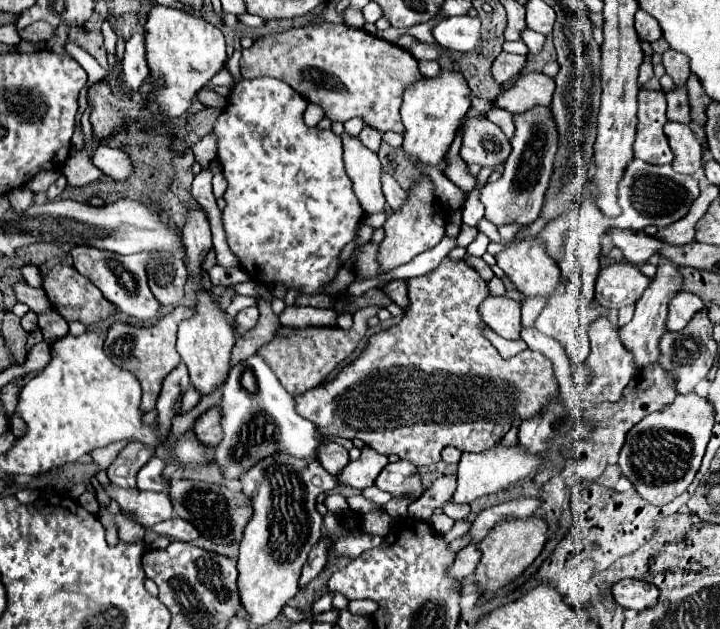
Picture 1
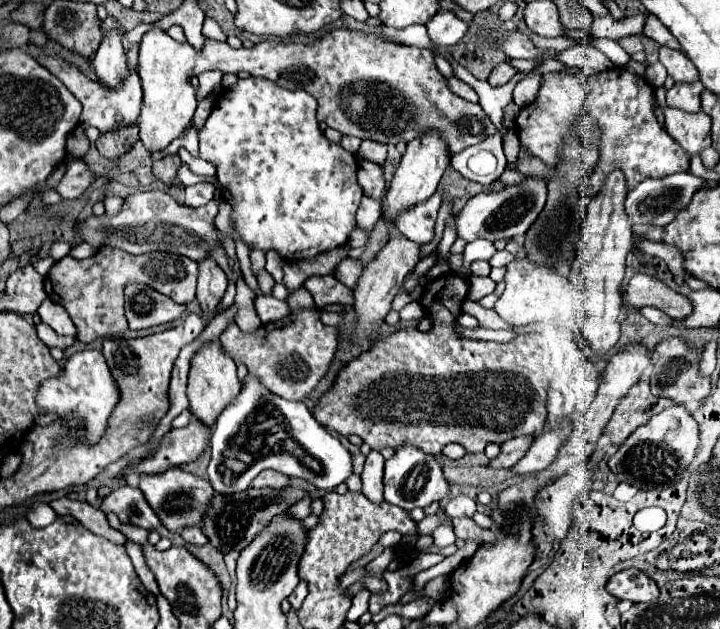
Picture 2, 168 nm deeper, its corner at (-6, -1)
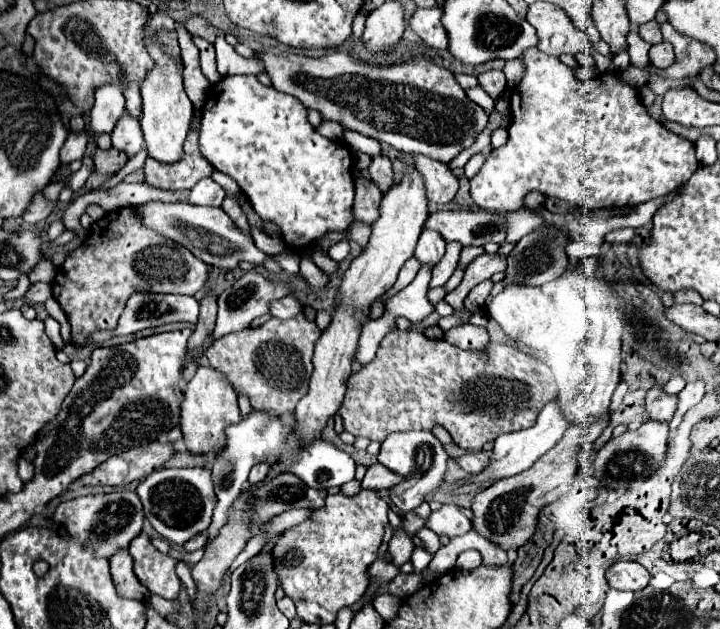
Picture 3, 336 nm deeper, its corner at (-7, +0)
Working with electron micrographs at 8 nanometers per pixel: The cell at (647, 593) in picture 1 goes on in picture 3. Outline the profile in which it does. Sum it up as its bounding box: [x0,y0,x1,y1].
[606,561,650,591]

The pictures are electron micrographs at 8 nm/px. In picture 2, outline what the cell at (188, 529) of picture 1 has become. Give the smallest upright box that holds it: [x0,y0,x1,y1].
[179,526,207,546]

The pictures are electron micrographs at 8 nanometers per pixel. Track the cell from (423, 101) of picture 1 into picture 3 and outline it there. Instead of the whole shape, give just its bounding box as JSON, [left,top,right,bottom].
[336,167,428,311]

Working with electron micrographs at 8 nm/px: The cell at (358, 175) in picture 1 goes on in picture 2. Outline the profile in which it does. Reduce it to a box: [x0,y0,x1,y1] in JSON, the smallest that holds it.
[357,196,381,232]

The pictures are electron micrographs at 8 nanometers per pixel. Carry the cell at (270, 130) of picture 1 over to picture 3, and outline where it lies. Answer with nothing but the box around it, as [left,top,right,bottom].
[200,75,354,253]

